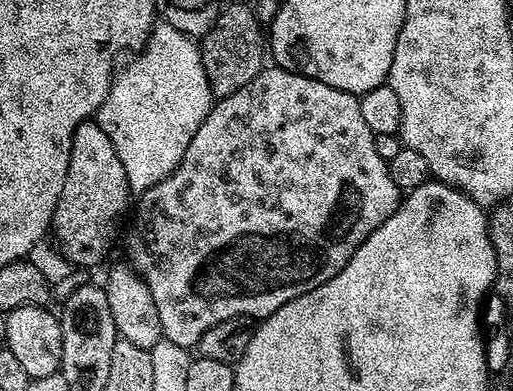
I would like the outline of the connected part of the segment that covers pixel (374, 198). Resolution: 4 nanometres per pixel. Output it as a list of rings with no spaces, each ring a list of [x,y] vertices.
[[[278,65],[264,66],[249,85],[237,89],[237,93],[222,96],[212,106],[211,112],[201,121],[201,129],[197,129],[193,141],[189,141],[189,149],[185,149],[182,163],[169,177],[165,177],[157,185],[138,196],[133,207],[135,224],[131,227],[131,259],[130,266],[139,272],[145,281],[149,293],[153,293],[153,305],[157,305],[157,317],[161,317],[163,338],[173,341],[173,345],[181,345],[188,349],[198,348],[201,337],[213,329],[221,321],[242,319],[262,321],[267,316],[281,309],[285,301],[293,301],[293,297],[301,297],[301,293],[309,293],[309,289],[317,289],[329,277],[341,273],[341,269],[353,257],[355,250],[377,230],[390,215],[401,205],[401,192],[393,185],[393,177],[387,168],[388,160],[377,153],[375,135],[365,125],[365,116],[361,113],[359,96],[348,91],[333,89],[333,85],[325,85],[325,81],[311,79],[297,71],[286,71]]]

